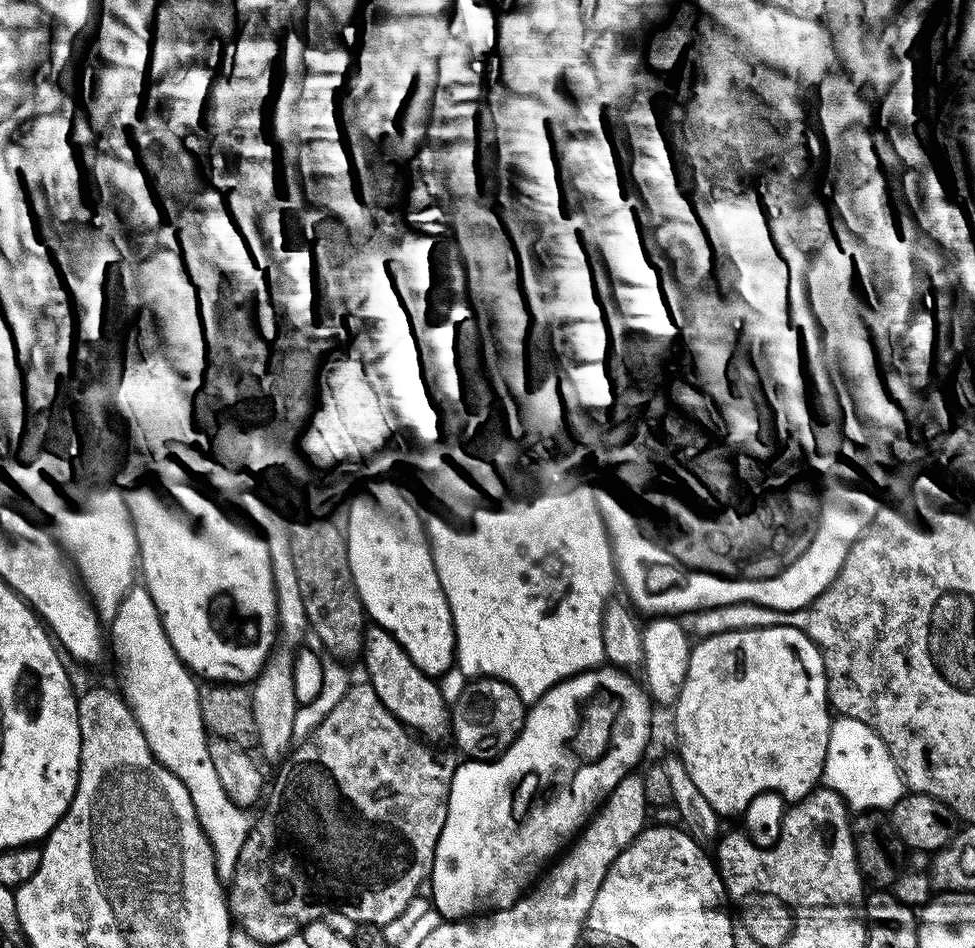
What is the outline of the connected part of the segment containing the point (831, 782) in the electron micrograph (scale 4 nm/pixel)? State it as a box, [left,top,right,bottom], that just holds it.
[820,710,909,813]

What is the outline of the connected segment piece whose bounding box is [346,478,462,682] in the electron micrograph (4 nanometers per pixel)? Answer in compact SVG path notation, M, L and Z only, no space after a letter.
M398 478L376 480L365 487L356 501L352 512L352 525L346 528L348 545L348 564L352 568L352 577L356 583L356 595L359 603L364 604L369 613L379 618L396 632L400 641L410 650L416 665L433 682L441 682L456 671L461 671L462 657L459 648L459 628L455 620L455 608L452 605L444 579L440 577L440 563L436 551L432 548L430 520L420 509L420 504L409 489Z

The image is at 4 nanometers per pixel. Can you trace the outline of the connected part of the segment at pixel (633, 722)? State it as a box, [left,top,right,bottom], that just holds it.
[434,658,658,914]

